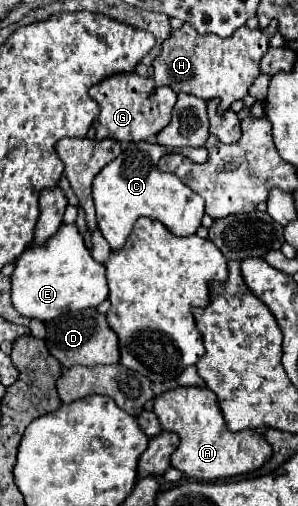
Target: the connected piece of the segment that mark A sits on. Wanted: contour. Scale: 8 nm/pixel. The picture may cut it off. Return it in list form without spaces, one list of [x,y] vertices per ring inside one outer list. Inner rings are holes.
[[[176,387],[156,397],[154,413],[160,419],[162,429],[174,431],[180,437],[178,449],[172,453],[172,465],[198,481],[214,481],[222,477],[234,477],[250,473],[264,465],[272,455],[268,441],[256,431],[232,433],[218,407],[218,397],[210,389]]]

